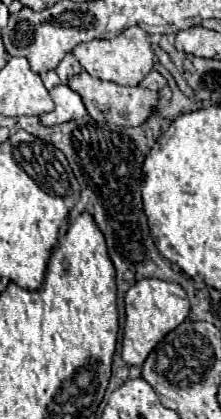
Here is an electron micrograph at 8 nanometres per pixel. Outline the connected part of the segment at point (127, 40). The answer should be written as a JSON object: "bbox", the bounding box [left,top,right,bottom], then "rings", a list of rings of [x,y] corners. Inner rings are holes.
{"bbox":[73,26,153,86],"rings":[[[131,26],[123,30],[119,36],[111,40],[89,40],[75,46],[73,56],[79,64],[99,80],[111,80],[123,86],[137,86],[143,76],[147,76],[153,68],[153,48],[149,42],[149,34],[139,26]]]}

